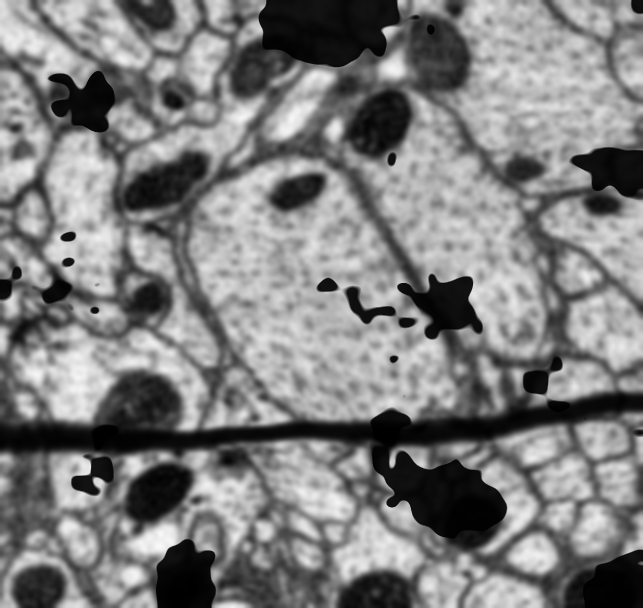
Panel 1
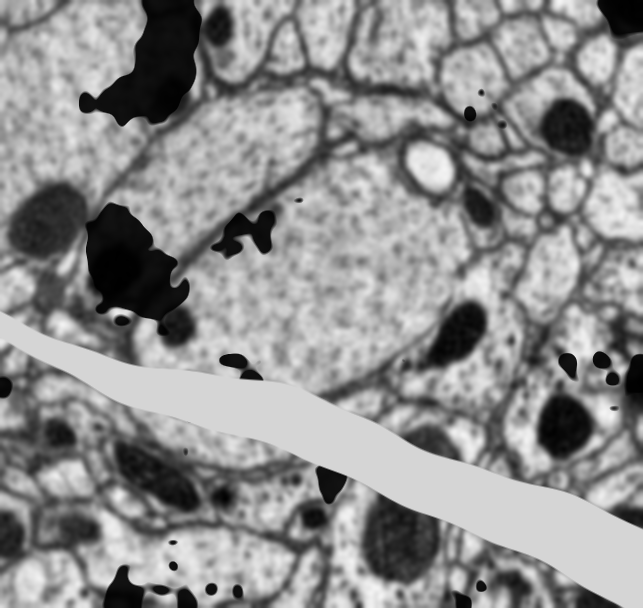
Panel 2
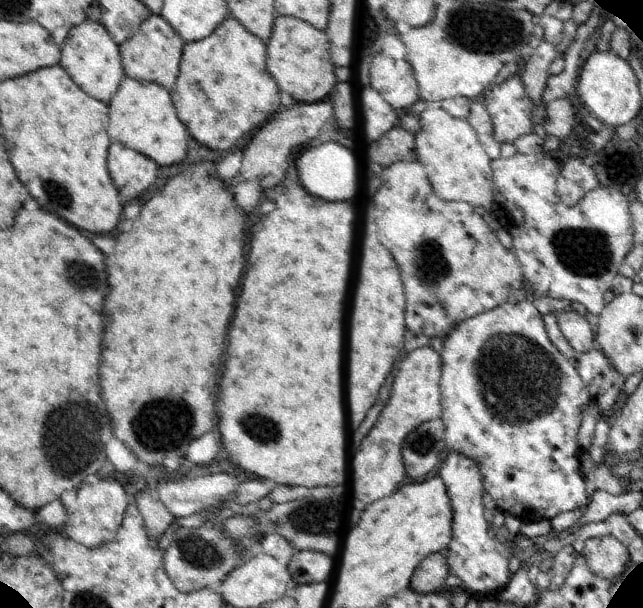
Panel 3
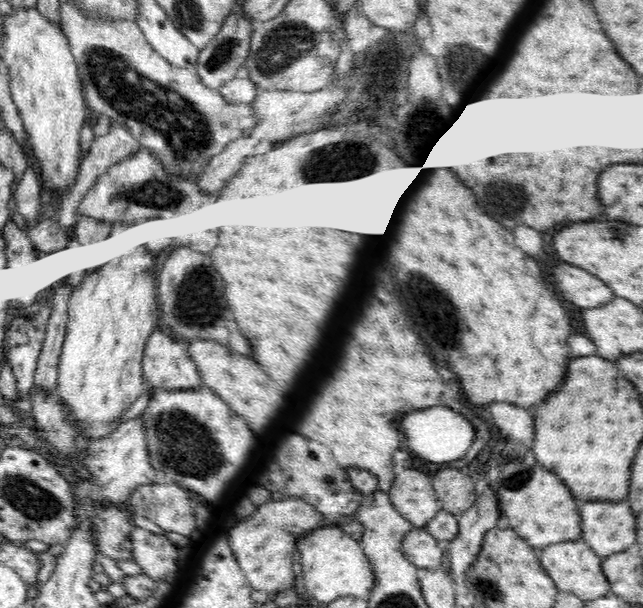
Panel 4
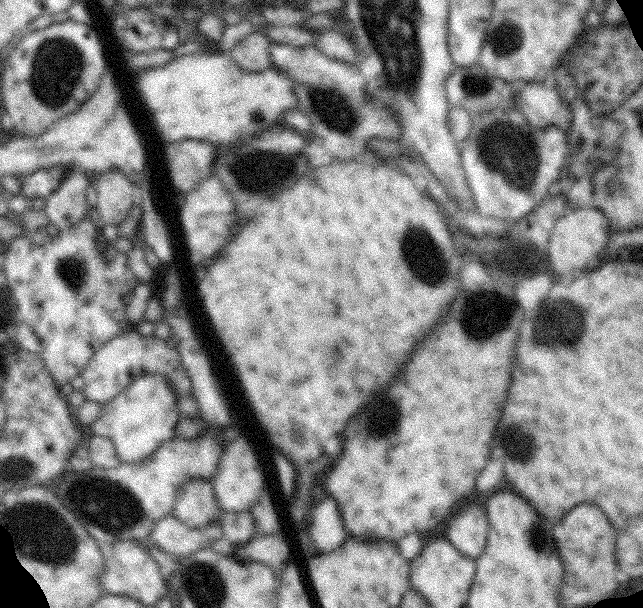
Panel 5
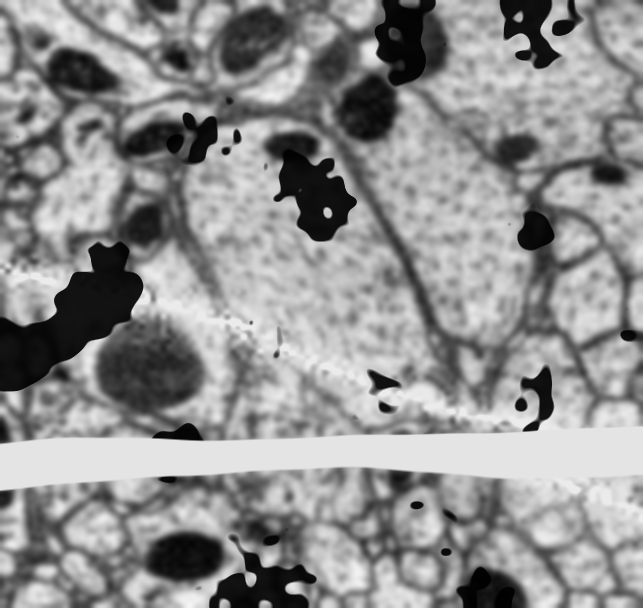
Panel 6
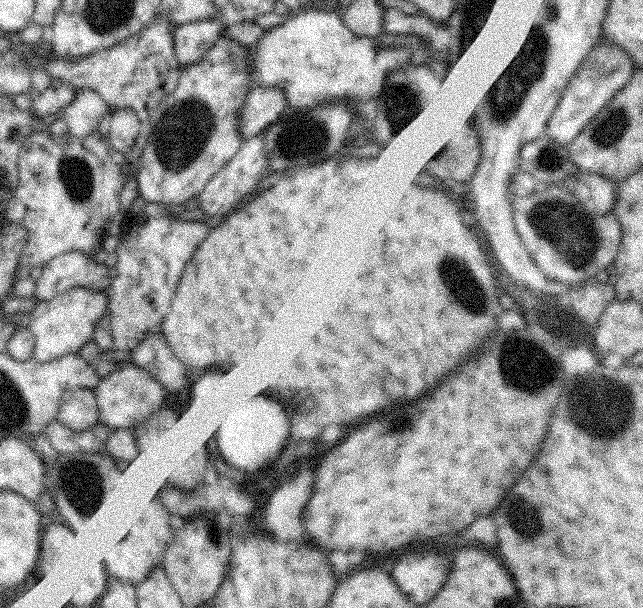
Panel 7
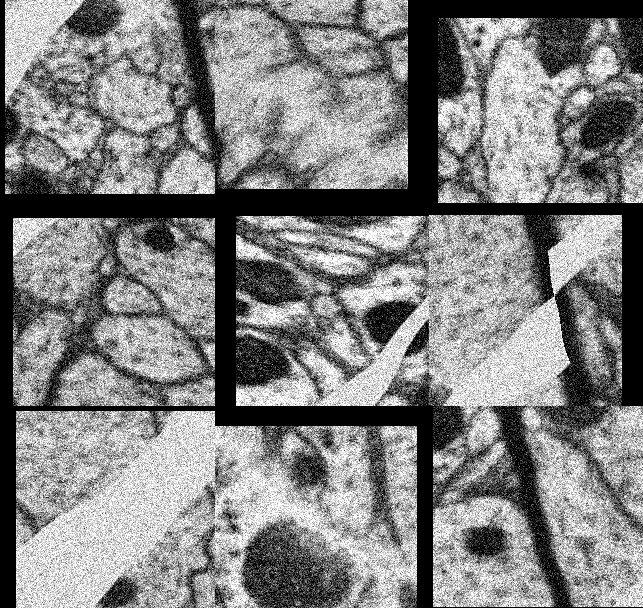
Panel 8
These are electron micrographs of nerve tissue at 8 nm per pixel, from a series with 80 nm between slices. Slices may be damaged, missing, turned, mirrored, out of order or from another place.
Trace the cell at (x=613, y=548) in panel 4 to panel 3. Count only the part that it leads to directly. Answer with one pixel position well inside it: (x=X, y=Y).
(x=251, y=3)

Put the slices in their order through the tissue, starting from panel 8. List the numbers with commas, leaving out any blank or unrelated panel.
8, 2, 3, 1, 6, 7, 5, 4

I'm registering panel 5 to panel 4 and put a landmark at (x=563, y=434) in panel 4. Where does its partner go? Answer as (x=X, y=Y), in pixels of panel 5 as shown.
(x=335, y=588)

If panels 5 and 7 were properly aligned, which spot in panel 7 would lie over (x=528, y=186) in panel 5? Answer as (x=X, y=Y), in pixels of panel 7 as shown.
(x=580, y=270)

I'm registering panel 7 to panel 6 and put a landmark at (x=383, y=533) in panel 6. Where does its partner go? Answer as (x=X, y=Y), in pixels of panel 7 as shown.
(x=105, y=357)

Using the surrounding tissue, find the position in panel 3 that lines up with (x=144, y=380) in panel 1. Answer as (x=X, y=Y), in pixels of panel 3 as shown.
(x=489, y=387)

